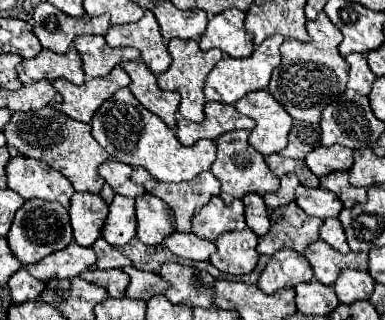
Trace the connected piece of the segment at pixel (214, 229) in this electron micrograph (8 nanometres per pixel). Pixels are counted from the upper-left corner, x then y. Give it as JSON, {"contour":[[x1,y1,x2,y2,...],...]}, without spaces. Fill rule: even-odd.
{"contour":[[214,196,206,206,202,206,202,210,196,210,192,218,192,232,212,242,224,232,242,228,246,228,242,200,224,204,220,196]]}

